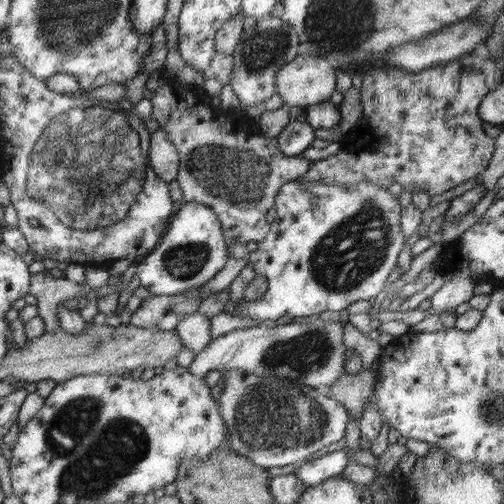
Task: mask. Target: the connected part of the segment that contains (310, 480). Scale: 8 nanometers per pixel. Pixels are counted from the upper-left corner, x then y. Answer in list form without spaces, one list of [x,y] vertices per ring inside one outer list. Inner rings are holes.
[[[346,448],[328,452],[320,457],[315,457],[292,473],[304,482],[307,488],[318,486],[322,481],[341,475],[344,468],[350,464],[350,457],[346,453]]]

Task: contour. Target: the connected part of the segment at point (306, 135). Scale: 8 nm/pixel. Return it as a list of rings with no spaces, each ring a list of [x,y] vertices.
[[[296,120],[289,122],[276,139],[284,155],[298,156],[315,138],[315,128],[307,120],[304,122]]]

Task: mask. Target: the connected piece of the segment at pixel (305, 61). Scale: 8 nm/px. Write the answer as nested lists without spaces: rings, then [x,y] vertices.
[[[302,54],[284,64],[276,74],[276,92],[284,104],[308,108],[330,101],[336,72],[324,57]]]

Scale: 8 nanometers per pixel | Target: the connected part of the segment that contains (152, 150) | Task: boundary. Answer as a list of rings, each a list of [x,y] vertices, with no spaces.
[[[156,128],[150,133],[148,156],[152,168],[161,178],[169,183],[176,180],[180,168],[179,154],[162,128]]]

